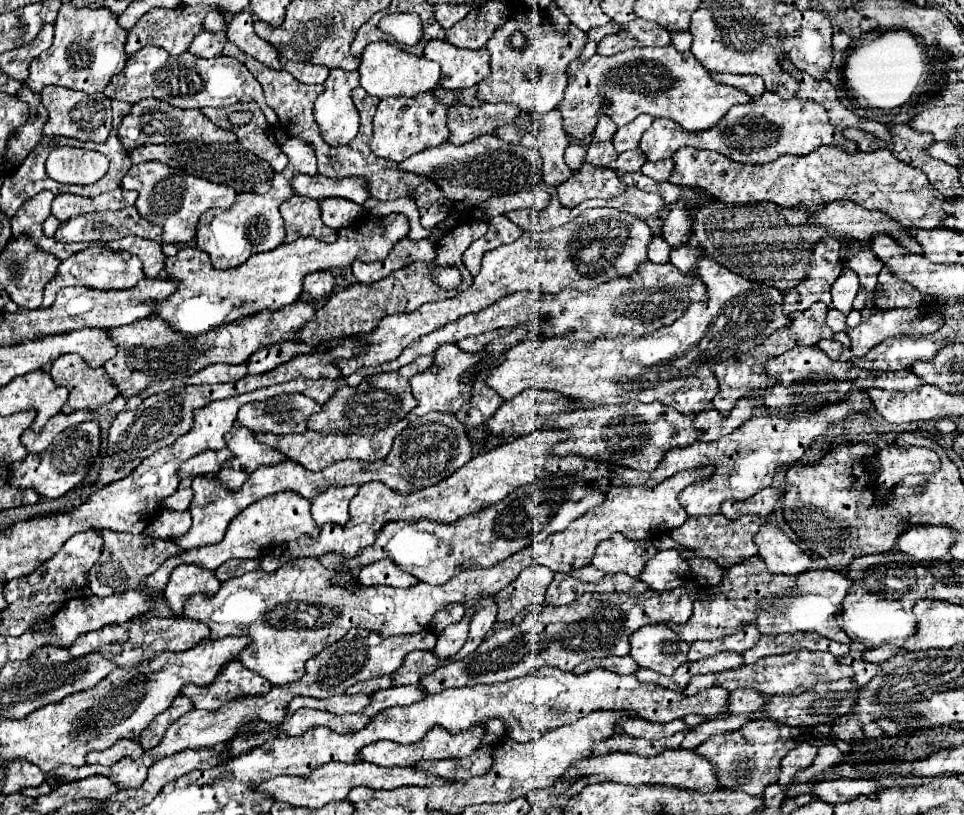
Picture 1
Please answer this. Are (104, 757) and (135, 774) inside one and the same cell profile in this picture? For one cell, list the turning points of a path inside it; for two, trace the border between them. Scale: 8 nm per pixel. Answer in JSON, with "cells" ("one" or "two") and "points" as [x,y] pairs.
{"cells":"two","points":[[111,767],[114,766],[117,762],[119,762],[119,760],[122,760],[125,756],[130,756],[134,759],[144,756]]}

